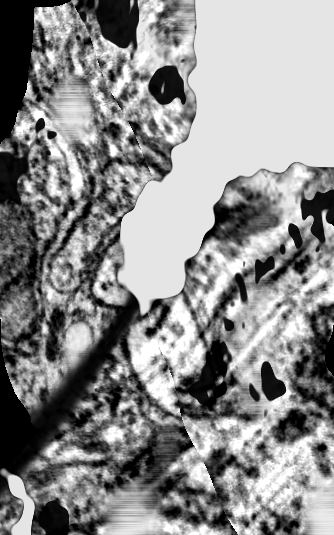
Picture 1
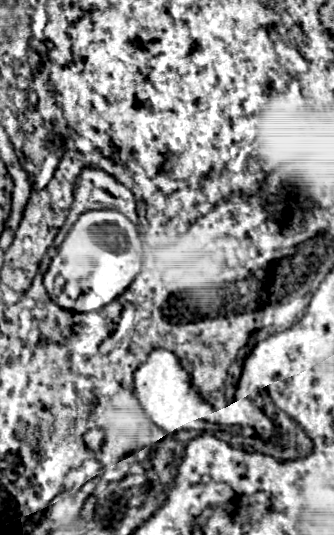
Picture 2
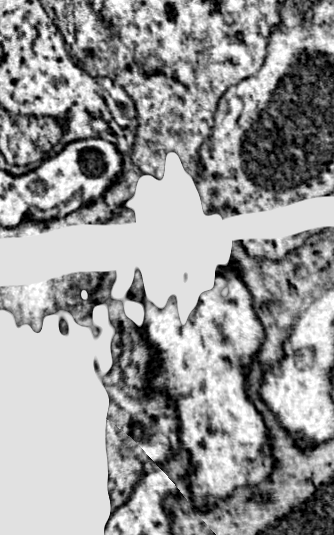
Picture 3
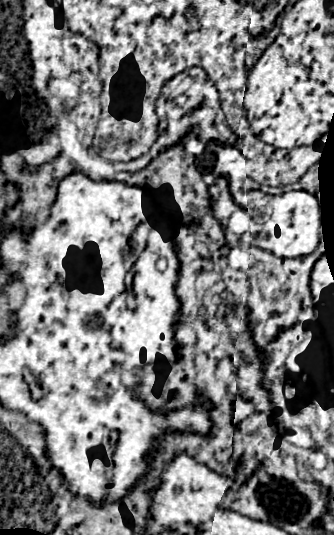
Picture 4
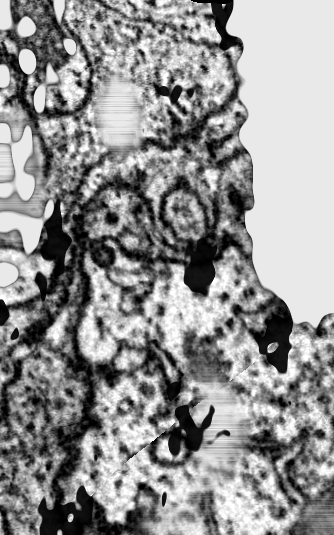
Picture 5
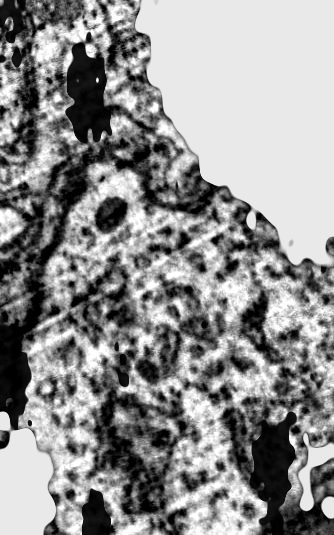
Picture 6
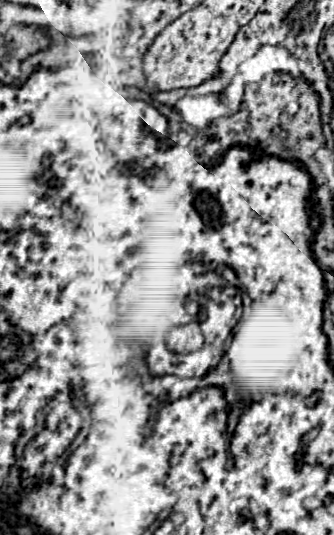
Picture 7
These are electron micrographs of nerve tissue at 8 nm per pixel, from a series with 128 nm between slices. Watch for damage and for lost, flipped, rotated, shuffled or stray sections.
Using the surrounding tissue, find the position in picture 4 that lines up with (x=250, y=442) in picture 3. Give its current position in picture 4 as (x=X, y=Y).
(x=38, y=369)

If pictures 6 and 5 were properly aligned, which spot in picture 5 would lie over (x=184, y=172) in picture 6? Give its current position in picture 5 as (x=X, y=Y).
(x=179, y=212)

